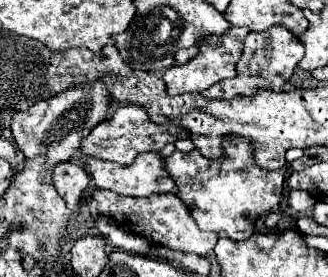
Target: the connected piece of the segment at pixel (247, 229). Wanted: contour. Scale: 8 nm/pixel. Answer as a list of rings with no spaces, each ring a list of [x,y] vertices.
[[[225,141],[225,161],[209,161],[201,153],[175,151],[163,159],[163,167],[177,185],[177,197],[187,205],[191,217],[203,231],[225,231],[233,239],[249,239],[257,219],[271,213],[281,203],[285,169],[267,171],[249,165],[249,145],[245,141]]]

